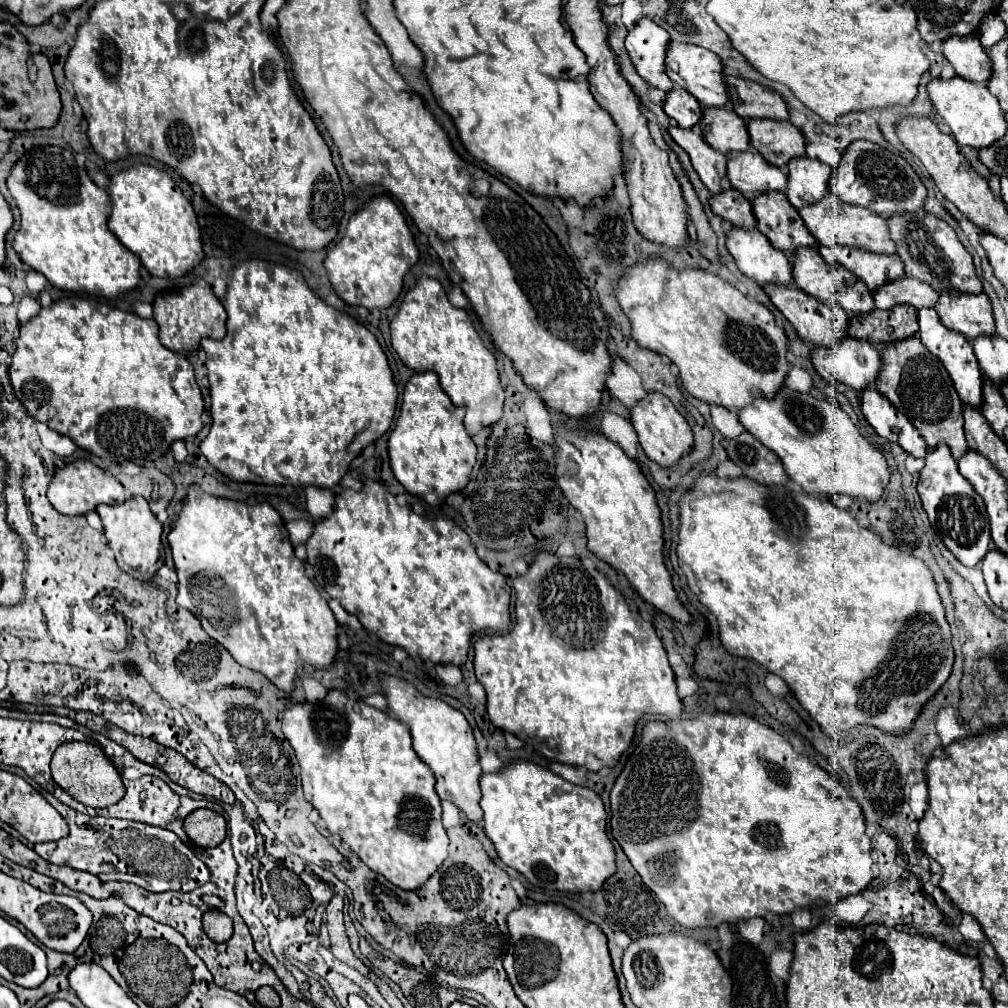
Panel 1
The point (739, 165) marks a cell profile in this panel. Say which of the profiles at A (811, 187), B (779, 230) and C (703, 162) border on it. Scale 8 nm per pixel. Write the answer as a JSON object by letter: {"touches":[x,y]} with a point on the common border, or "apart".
{"A":{"touches":[787,179]},"B":{"touches":[767,192]},"C":{"touches":[726,171]}}

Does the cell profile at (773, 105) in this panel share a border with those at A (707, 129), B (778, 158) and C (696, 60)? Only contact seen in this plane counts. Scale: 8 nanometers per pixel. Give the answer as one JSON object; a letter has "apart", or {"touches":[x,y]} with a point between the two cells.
{"A":{"touches":[738,114]},"B":{"touches":[767,118]},"C":{"touches":[727,91]}}

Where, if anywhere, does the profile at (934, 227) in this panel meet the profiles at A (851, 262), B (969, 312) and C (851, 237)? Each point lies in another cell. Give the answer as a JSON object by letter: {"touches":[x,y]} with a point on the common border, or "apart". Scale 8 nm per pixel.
{"A":{"touches":[902,262]},"B":{"touches":[961,292]},"C":{"touches":[890,235]}}

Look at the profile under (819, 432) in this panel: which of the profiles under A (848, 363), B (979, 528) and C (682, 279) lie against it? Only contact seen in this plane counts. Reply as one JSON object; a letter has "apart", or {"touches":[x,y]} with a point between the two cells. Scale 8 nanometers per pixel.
{"A":"apart","B":"apart","C":{"touches":[760,396]}}

